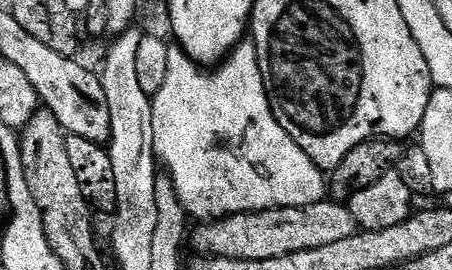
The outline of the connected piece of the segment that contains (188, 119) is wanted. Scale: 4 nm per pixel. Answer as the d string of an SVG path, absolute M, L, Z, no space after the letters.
M252 40L238 42L232 53L212 72L206 72L197 63L192 62L186 56L184 50L180 48L170 49L167 56L167 76L164 77L162 88L159 89L152 99L157 160L163 167L164 173L167 175L173 190L177 194L178 200L183 204L185 213L189 215L190 219L204 224L218 218L227 218L230 214L257 214L261 210L291 208L292 206L310 206L311 204L322 201L326 197L327 178L321 167L316 166L309 159L307 152L303 152L303 148L299 148L299 144L295 144L295 140L291 140L291 136L287 136L287 132L281 127L279 120L275 120L273 109L271 108L269 97L263 84L263 72L259 68L257 49Z

